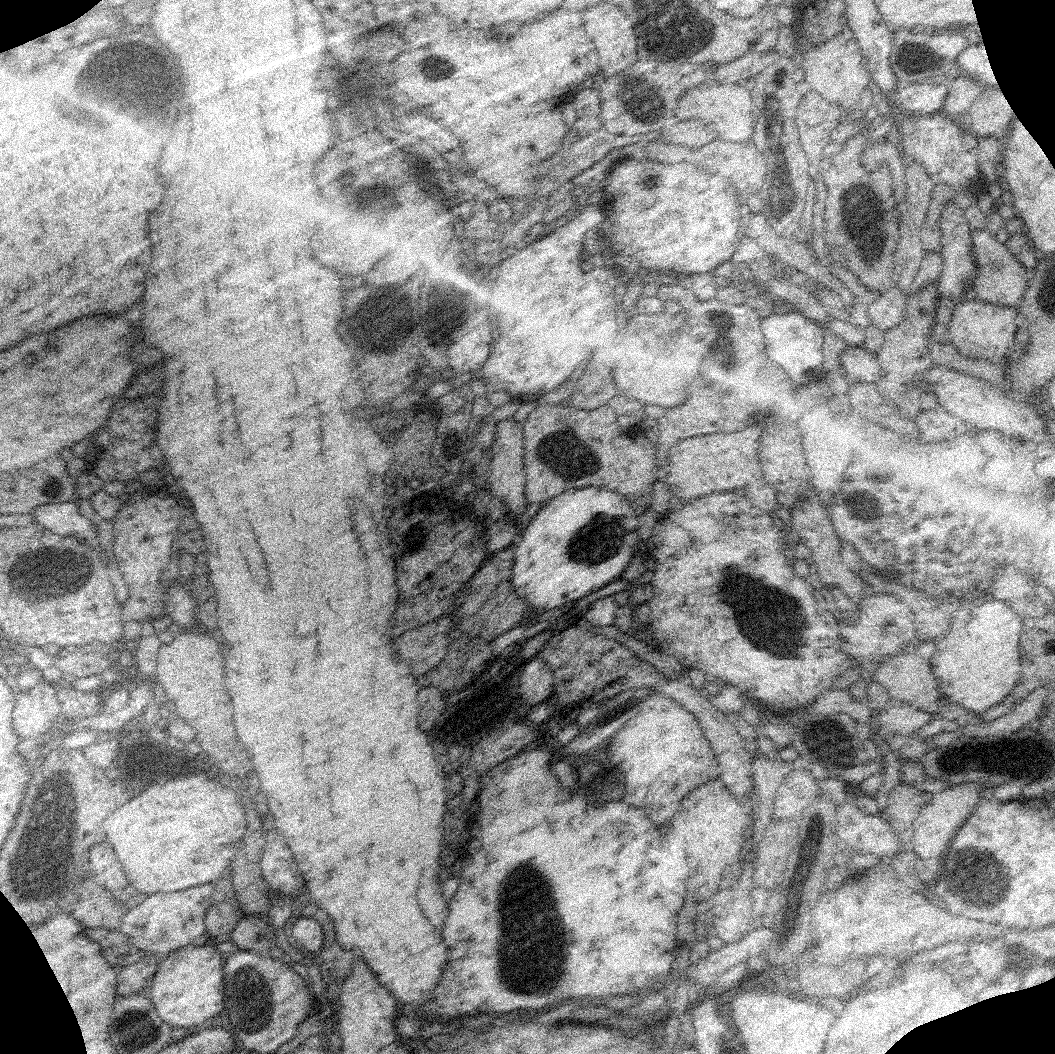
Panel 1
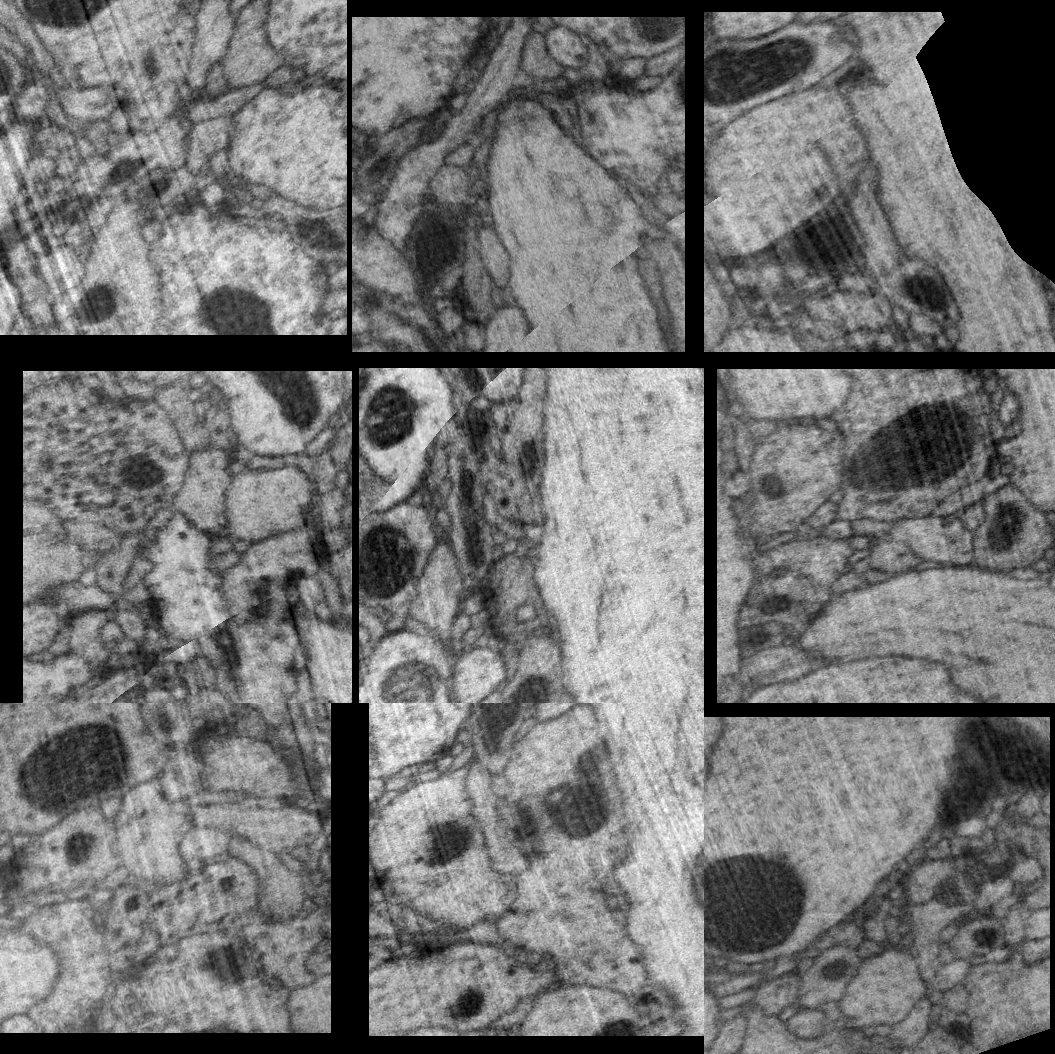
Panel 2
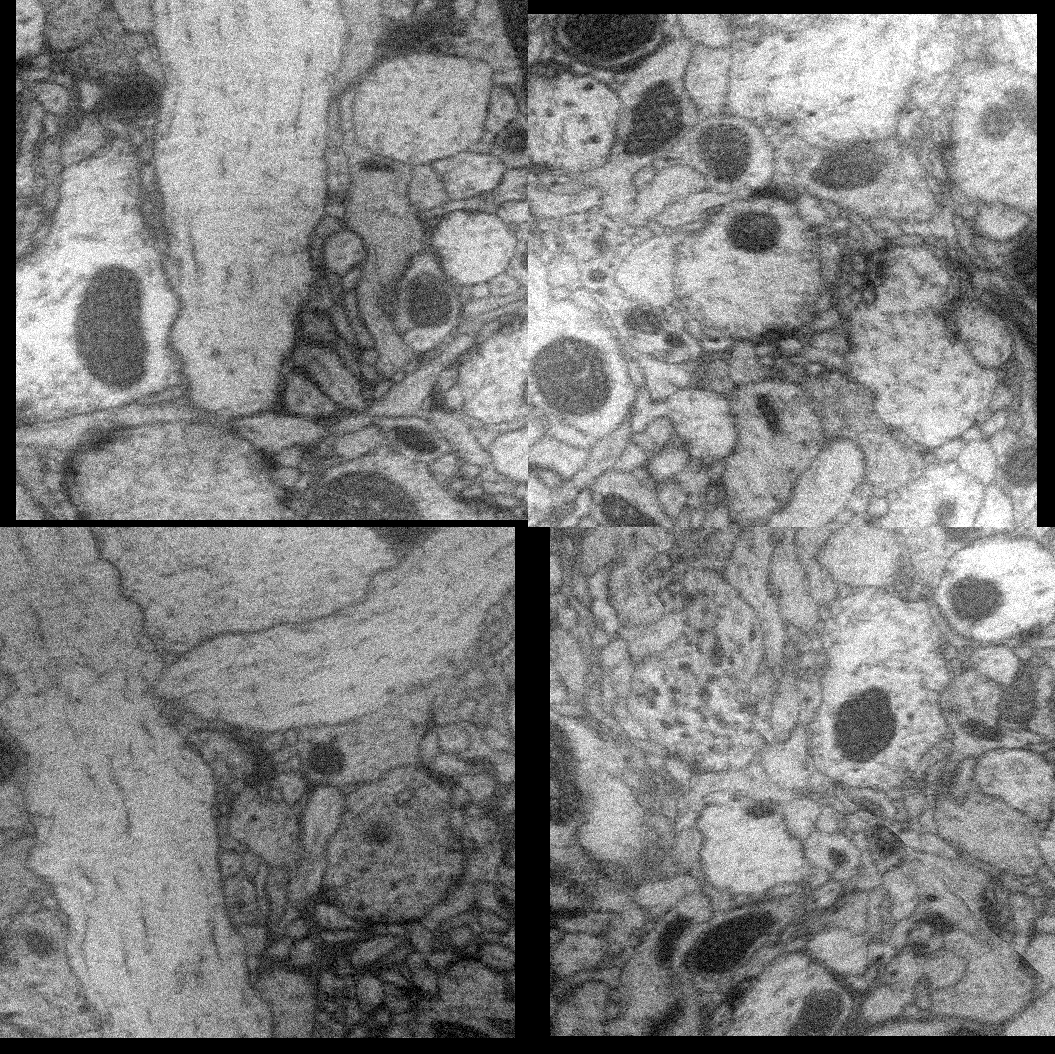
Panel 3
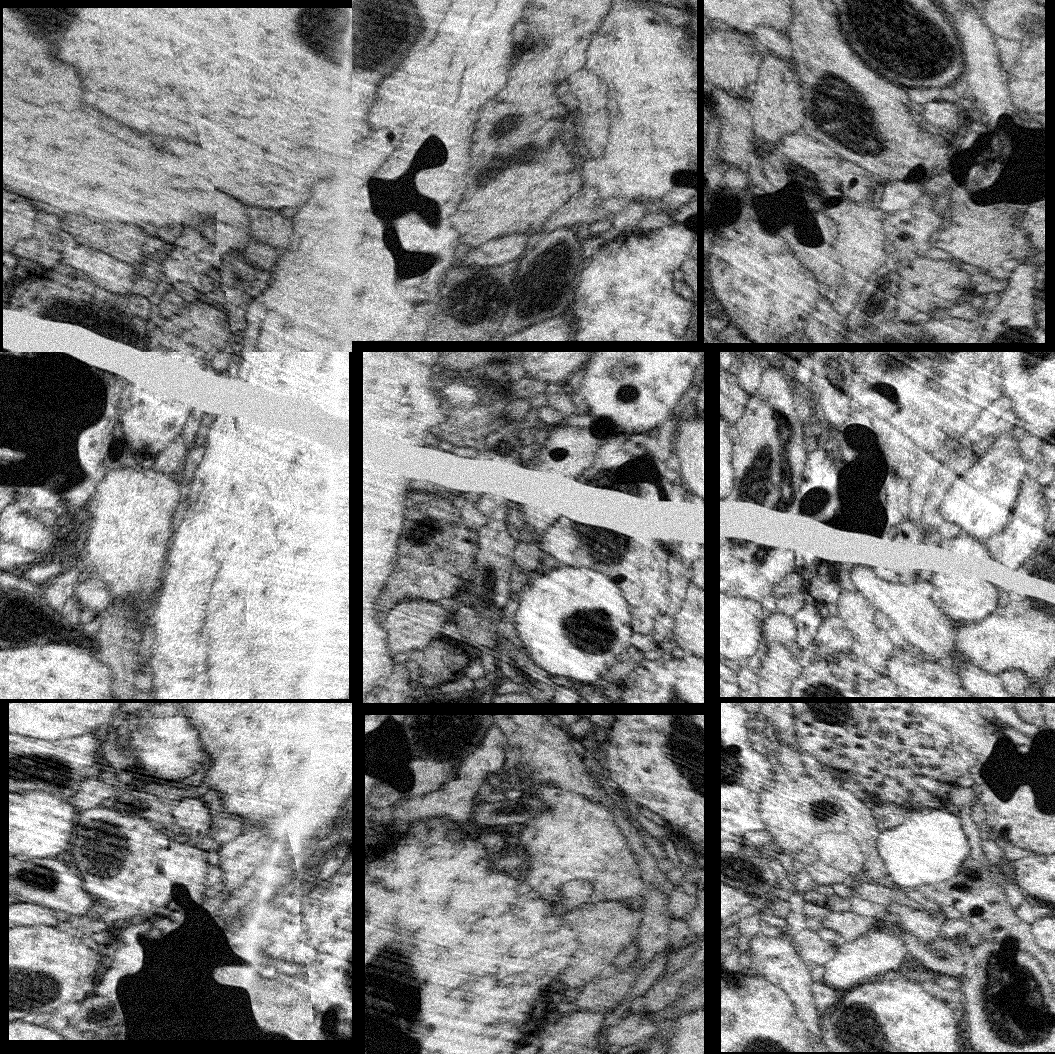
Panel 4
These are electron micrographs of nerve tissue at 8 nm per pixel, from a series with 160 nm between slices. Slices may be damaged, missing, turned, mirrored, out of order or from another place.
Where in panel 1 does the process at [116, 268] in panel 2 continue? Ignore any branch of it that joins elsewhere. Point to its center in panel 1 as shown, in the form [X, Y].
[885, 624]

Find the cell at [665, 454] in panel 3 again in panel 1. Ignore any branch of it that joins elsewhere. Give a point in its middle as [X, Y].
[858, 363]

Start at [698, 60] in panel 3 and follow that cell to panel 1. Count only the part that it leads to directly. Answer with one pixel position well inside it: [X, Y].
[612, 31]

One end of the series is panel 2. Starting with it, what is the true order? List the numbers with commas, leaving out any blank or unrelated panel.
2, 4, 1, 3

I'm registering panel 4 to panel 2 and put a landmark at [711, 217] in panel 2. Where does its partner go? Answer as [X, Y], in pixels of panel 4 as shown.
[74, 690]

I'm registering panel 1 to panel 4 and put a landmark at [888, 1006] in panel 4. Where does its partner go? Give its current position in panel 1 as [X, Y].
[991, 839]

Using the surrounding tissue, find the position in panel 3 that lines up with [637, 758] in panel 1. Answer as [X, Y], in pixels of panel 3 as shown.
[1030, 775]

